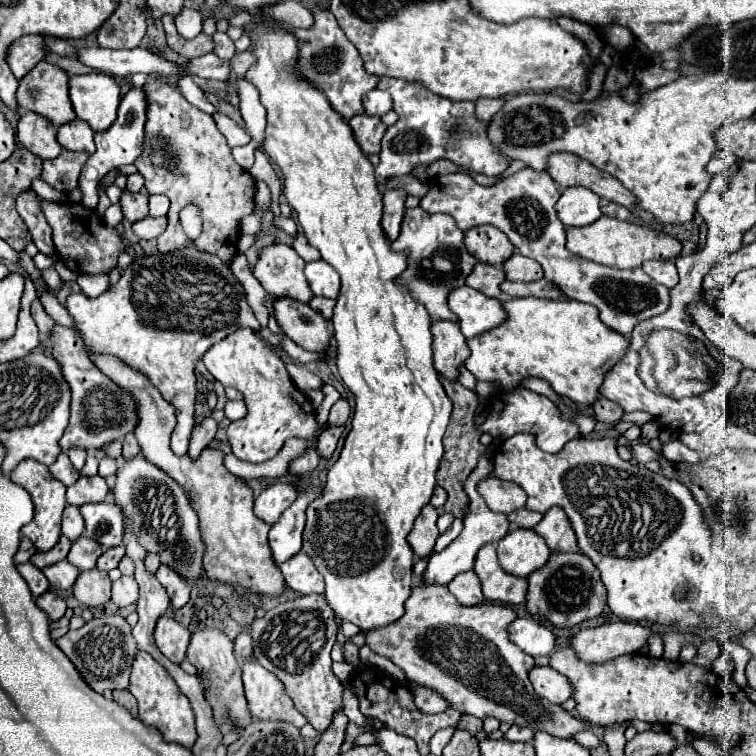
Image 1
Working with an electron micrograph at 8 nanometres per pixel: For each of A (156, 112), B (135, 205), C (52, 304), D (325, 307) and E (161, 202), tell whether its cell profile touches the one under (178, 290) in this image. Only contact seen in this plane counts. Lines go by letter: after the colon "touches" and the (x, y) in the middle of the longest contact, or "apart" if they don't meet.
A: touches (198, 250)
B: apart
C: touches (70, 316)
D: apart
E: apart

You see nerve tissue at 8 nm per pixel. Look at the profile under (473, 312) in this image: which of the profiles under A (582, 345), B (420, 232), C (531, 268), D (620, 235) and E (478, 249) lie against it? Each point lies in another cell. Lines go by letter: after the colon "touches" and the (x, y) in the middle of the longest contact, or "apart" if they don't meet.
A: touches (497, 326)
B: touches (450, 307)
C: apart
D: apart
E: apart

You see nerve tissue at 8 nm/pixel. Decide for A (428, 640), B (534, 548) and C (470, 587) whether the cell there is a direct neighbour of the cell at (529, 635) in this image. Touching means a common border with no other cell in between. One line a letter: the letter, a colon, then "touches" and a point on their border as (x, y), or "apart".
A: touches (513, 642)
B: apart
C: apart

